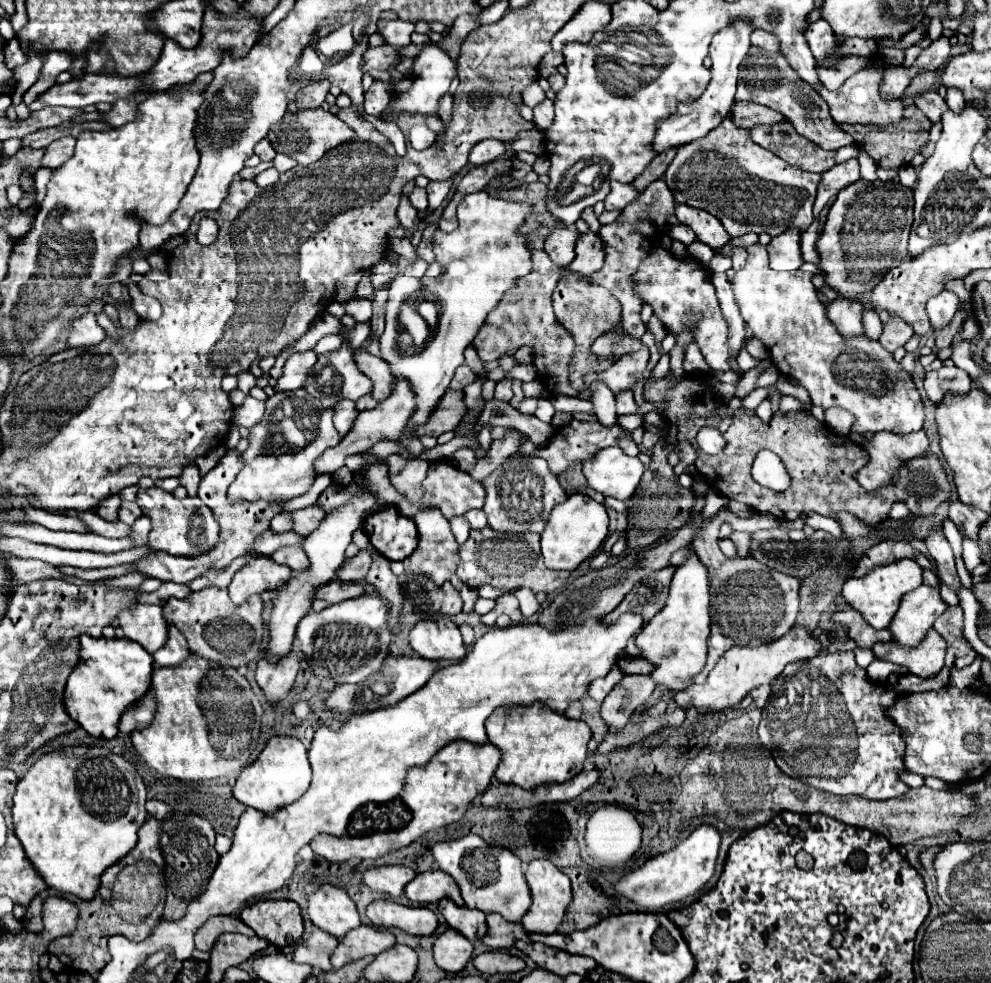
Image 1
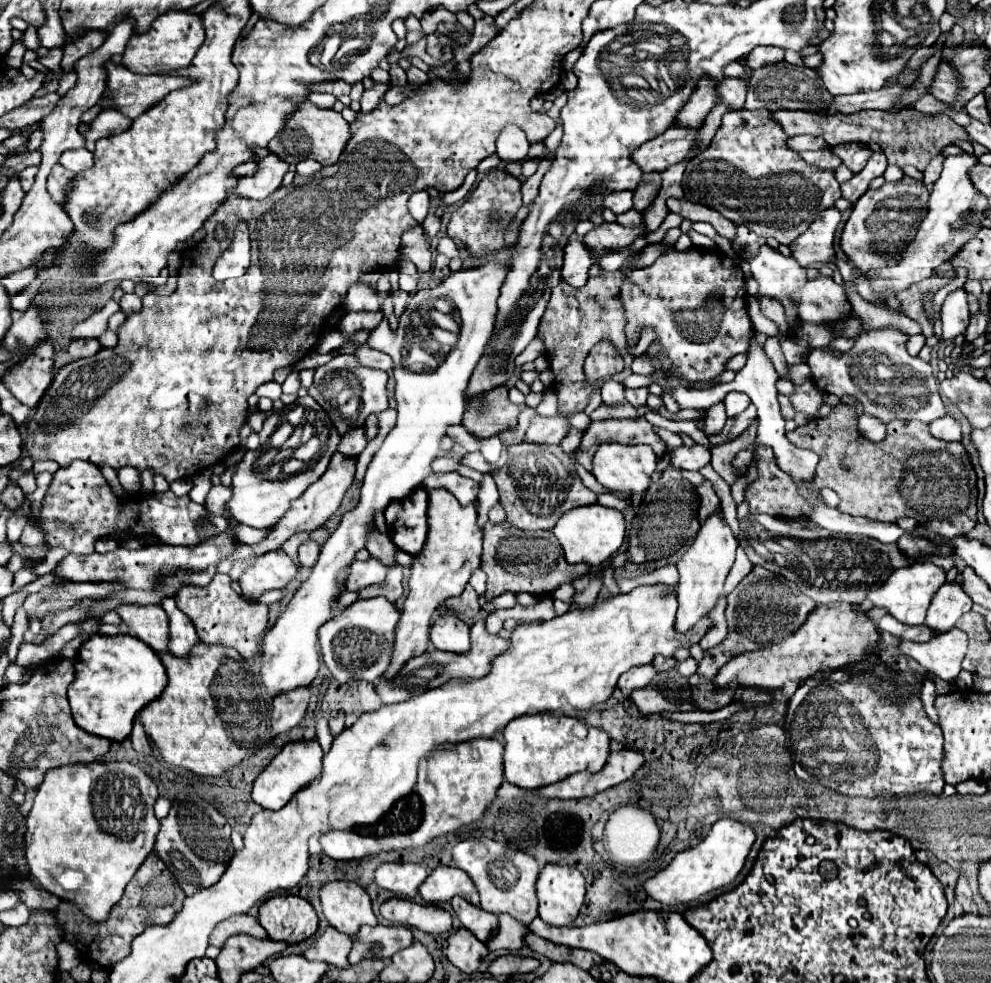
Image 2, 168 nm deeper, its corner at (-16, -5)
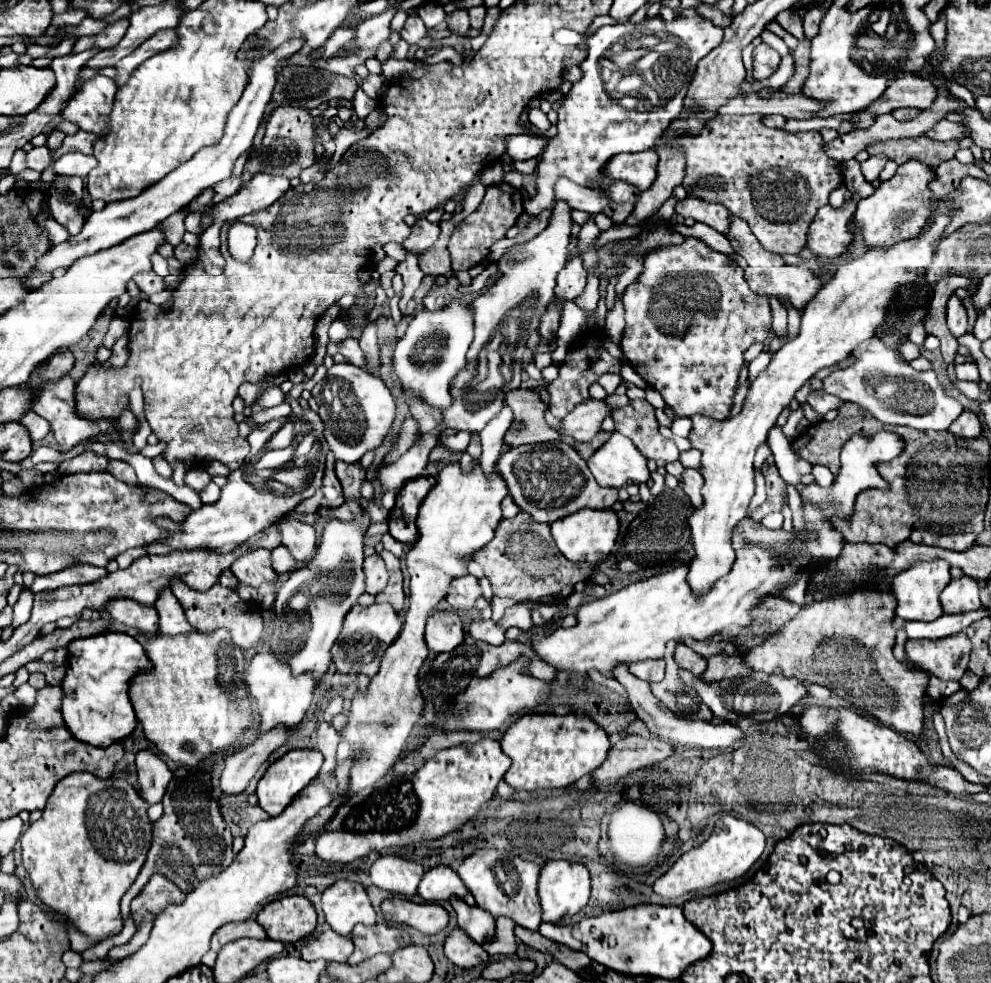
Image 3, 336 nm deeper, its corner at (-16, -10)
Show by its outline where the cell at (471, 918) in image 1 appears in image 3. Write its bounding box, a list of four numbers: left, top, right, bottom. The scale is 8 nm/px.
[450,898,494,944]

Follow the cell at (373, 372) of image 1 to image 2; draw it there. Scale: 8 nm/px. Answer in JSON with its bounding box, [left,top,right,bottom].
[354,345,392,371]

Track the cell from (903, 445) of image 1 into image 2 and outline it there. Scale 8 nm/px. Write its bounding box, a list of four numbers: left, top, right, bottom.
[930,415,962,441]

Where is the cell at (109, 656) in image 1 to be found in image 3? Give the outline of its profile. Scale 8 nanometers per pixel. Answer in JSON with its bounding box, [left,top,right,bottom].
[62,632,150,748]

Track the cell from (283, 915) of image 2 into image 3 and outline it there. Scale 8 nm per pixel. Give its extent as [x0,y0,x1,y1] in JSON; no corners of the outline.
[258,896,316,942]

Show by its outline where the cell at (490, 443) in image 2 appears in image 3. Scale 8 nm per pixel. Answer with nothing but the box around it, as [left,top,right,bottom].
[440,432,470,452]

